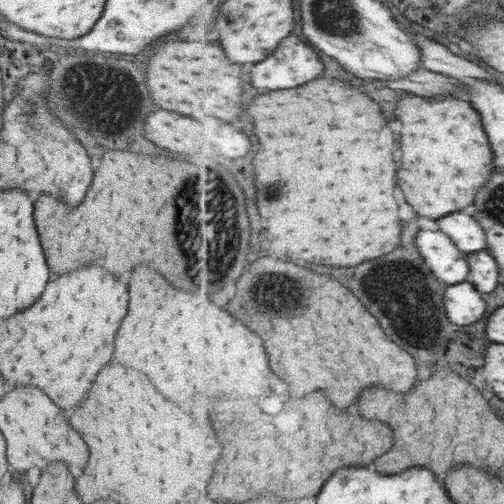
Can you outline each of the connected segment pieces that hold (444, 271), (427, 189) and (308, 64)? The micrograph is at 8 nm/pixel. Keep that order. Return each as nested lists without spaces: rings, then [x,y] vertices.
[[[422,230],[420,252],[440,280],[448,284],[469,280],[471,266],[468,253],[460,250],[454,239],[443,230]]]
[[[408,94],[400,100],[398,116],[412,128],[402,130],[402,168],[400,168],[400,186],[404,188],[408,202],[422,214],[432,220],[439,221],[441,218],[470,206],[476,202],[478,190],[490,180],[494,172],[494,150],[490,144],[487,130],[480,112],[472,102],[456,98],[440,96],[440,100],[434,98],[422,98],[416,94]]]
[[[290,36],[288,40],[282,42],[282,46],[276,50],[274,56],[270,56],[268,60],[254,66],[252,80],[254,80],[254,86],[258,86],[258,88],[286,90],[286,88],[296,88],[296,86],[308,84],[310,80],[320,78],[324,72],[326,72],[326,66],[320,58],[320,50],[316,50],[316,46],[312,46],[312,42],[308,42],[308,38]]]

